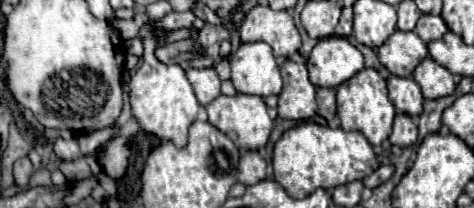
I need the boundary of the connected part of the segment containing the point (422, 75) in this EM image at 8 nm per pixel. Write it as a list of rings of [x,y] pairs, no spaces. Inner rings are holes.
[[[426,57],[414,71],[414,81],[420,85],[424,99],[440,99],[440,97],[448,97],[454,93],[456,89],[456,79],[454,75],[438,65],[436,61],[432,61],[430,57]]]

